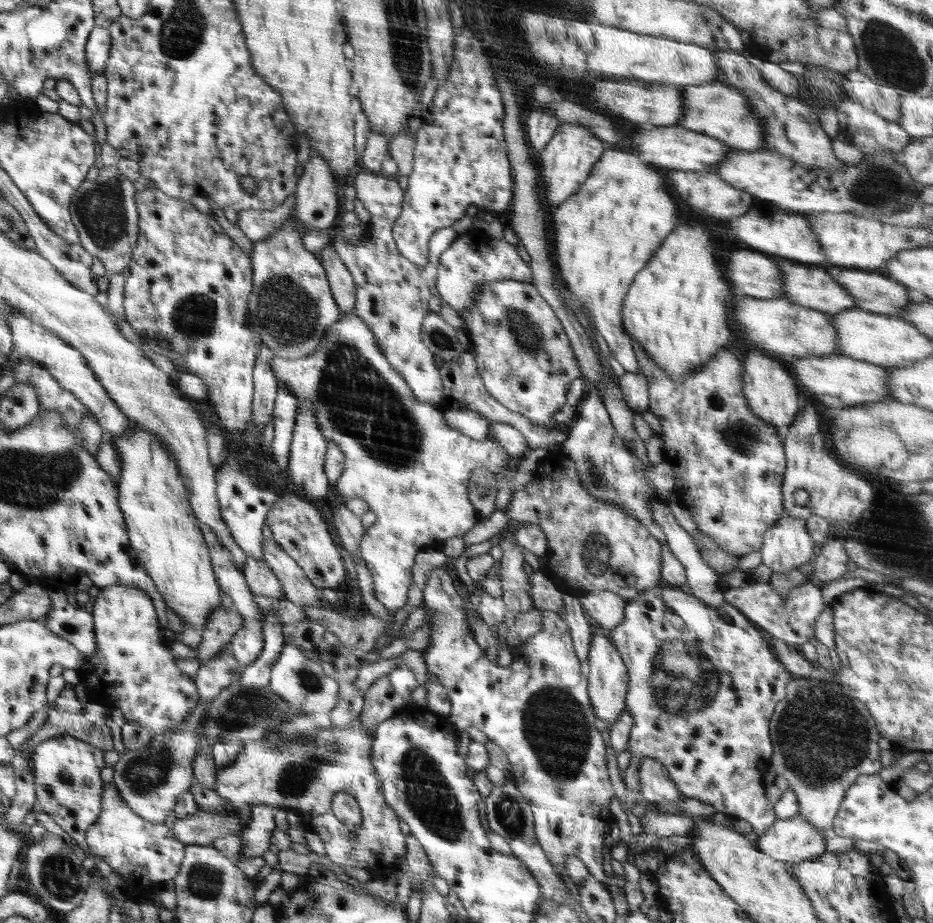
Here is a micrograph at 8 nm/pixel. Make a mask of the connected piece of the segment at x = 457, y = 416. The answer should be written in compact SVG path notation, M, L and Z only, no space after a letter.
M439 407L442 408L442 415L444 415L448 426L458 430L463 435L466 434L466 436L478 440L478 442L484 442L487 439L489 420L480 411Z

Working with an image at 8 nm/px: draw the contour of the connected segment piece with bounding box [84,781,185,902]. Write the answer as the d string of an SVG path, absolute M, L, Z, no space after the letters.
M114 782L104 784L103 812L87 830L84 847L90 857L103 868L118 871L124 878L122 892L126 900L147 901L156 888L172 880L180 871L185 856L184 845L165 824L148 822L128 806L115 788Z

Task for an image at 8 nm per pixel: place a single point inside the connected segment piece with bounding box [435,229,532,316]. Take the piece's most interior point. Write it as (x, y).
(474, 260)

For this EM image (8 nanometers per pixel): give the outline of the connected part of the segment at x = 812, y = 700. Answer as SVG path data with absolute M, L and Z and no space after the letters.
M810 677L792 678L785 697L776 704L770 719L769 736L773 745L771 768L788 781L788 786L798 798L798 813L812 823L824 835L832 834L834 817L846 795L846 791L862 775L880 772L881 759L878 740L880 734L874 718L864 702L848 696L836 680L820 681Z

